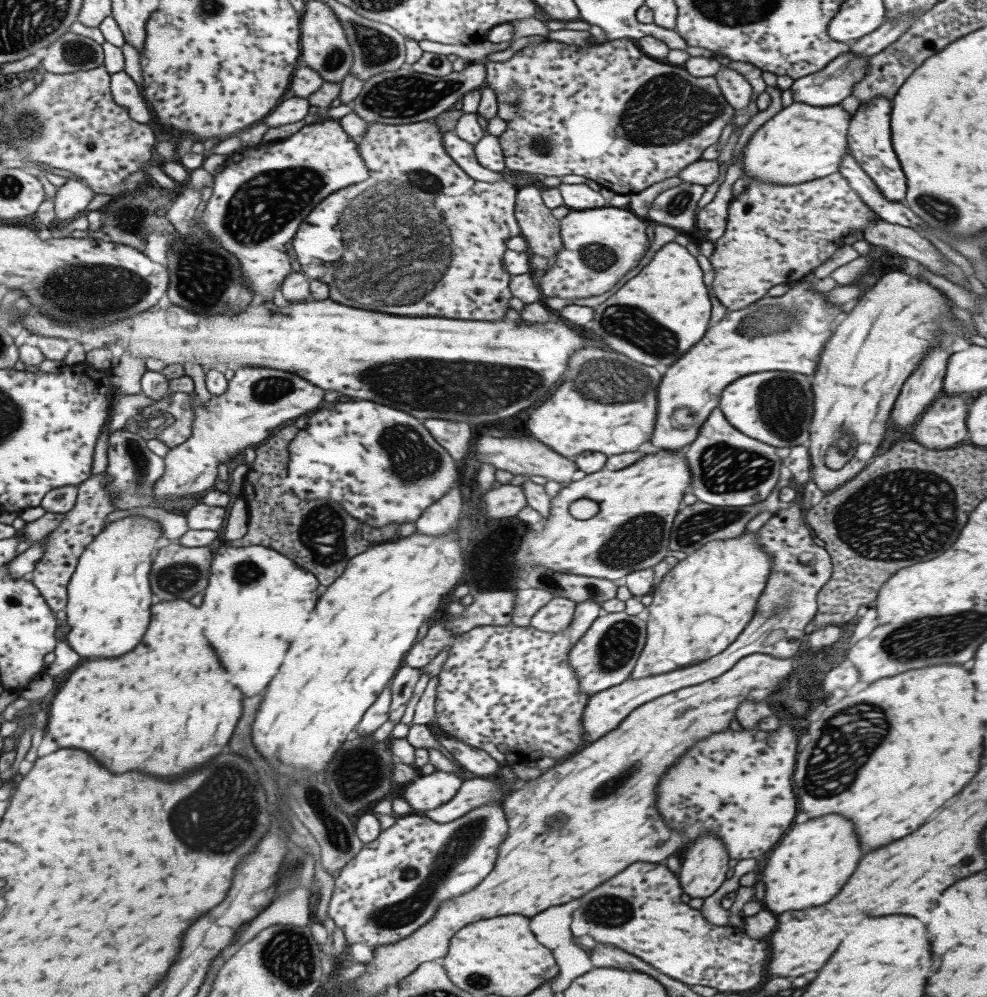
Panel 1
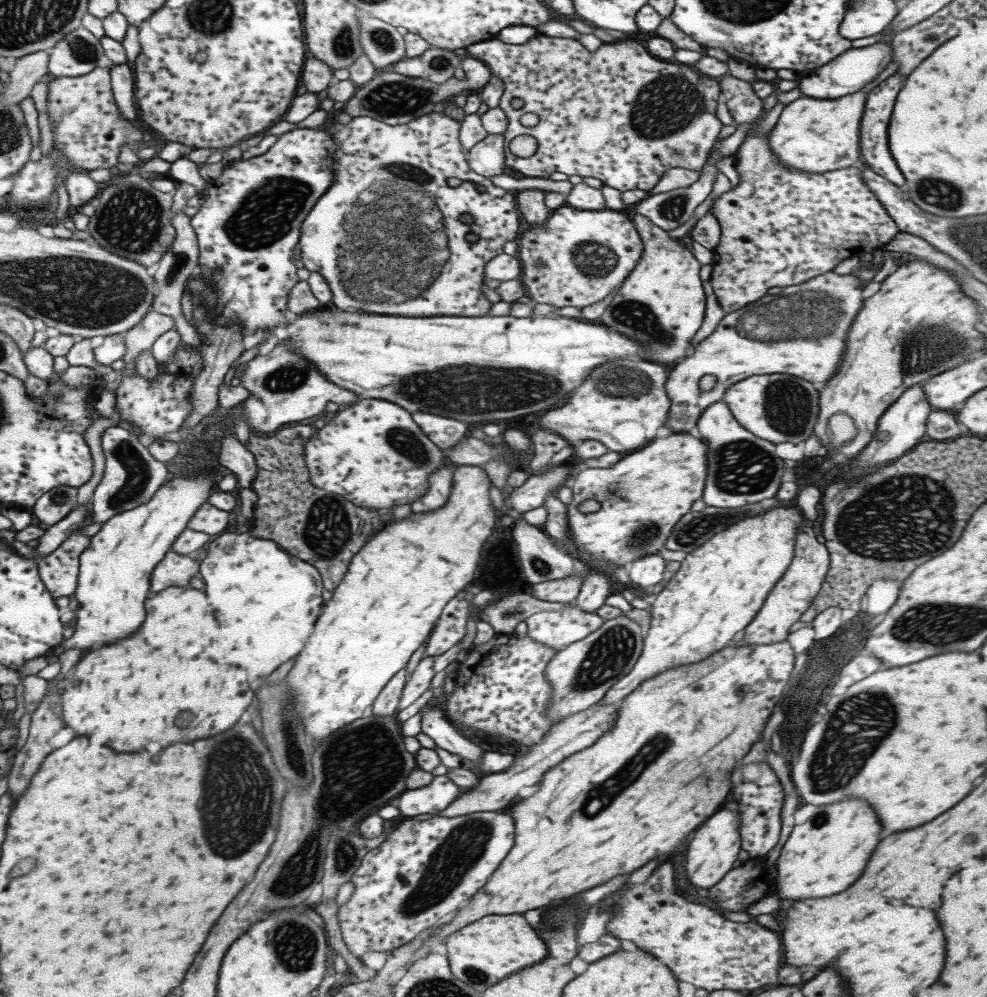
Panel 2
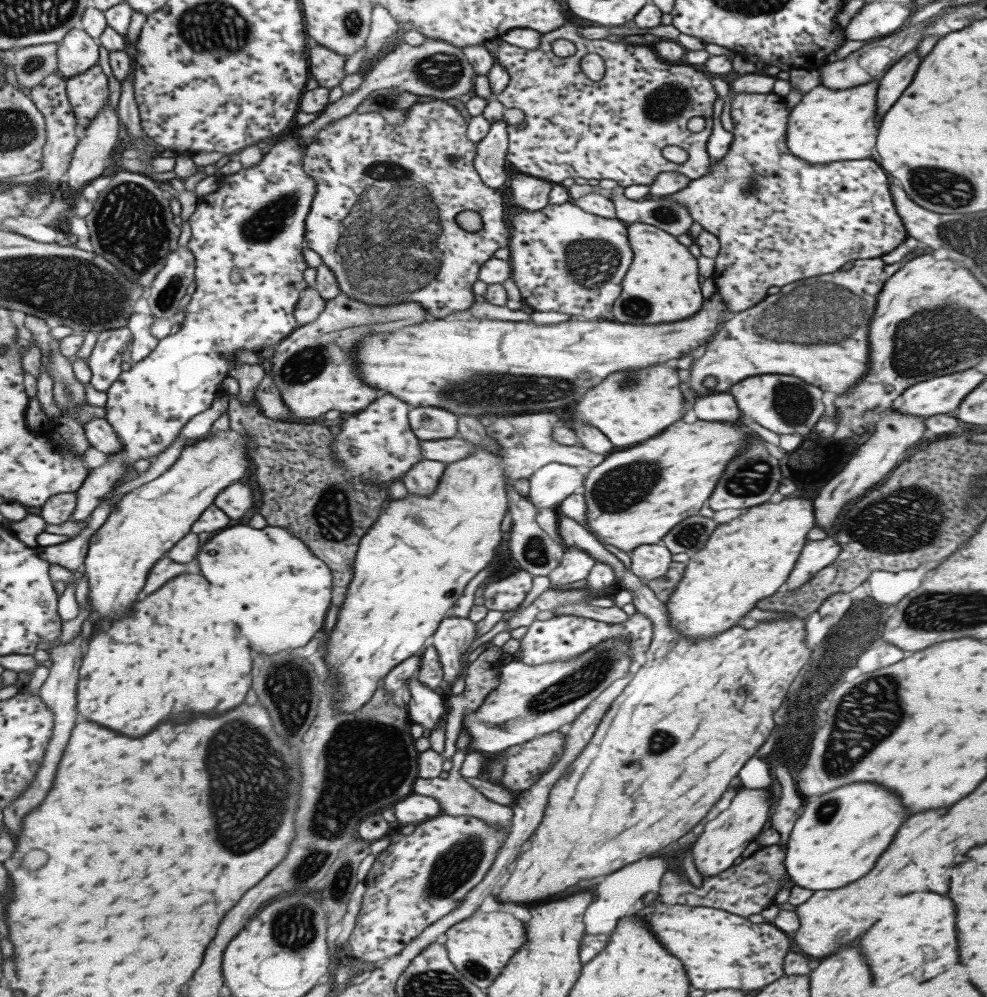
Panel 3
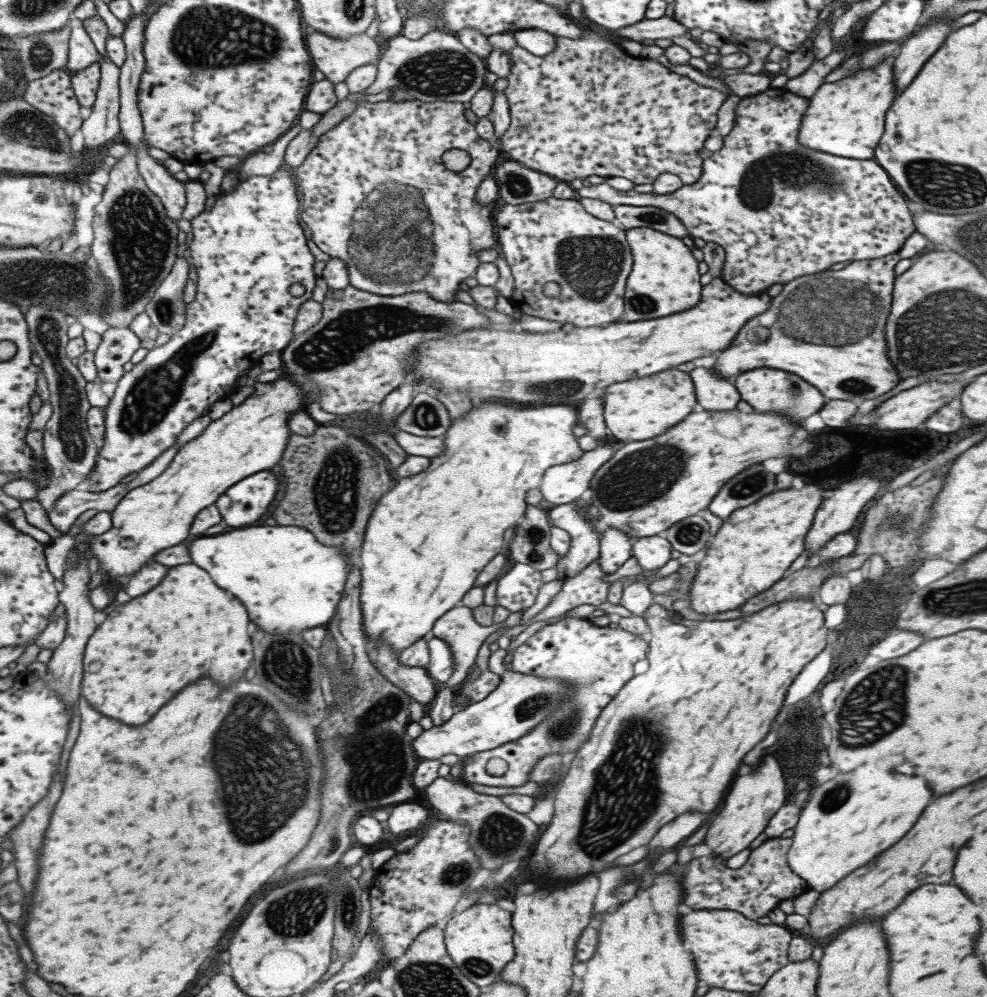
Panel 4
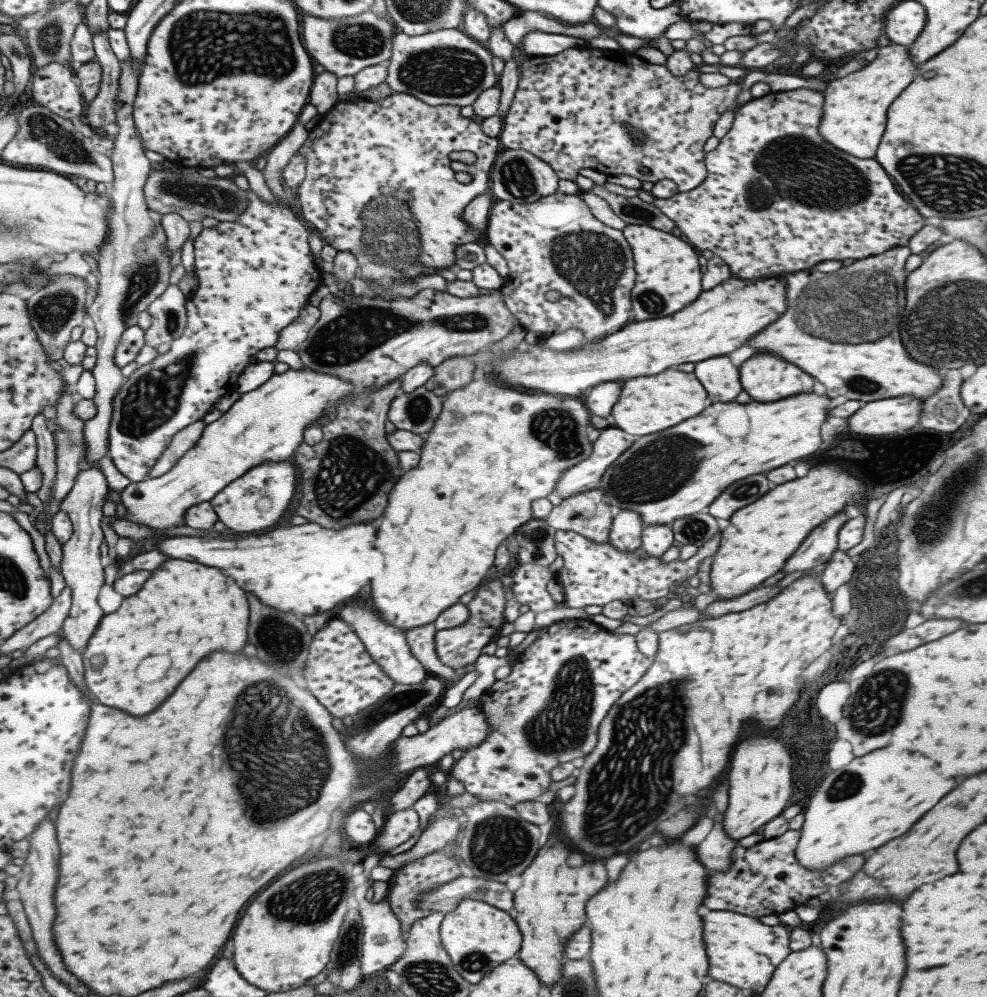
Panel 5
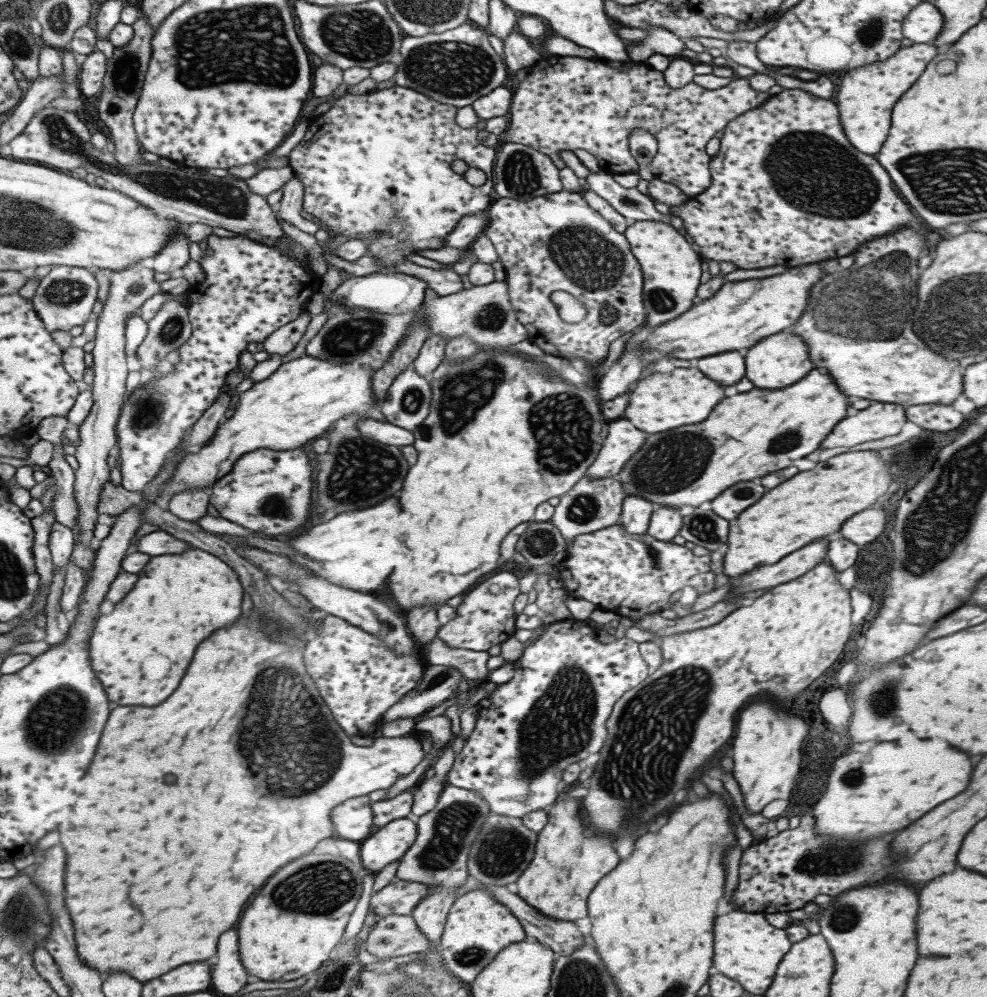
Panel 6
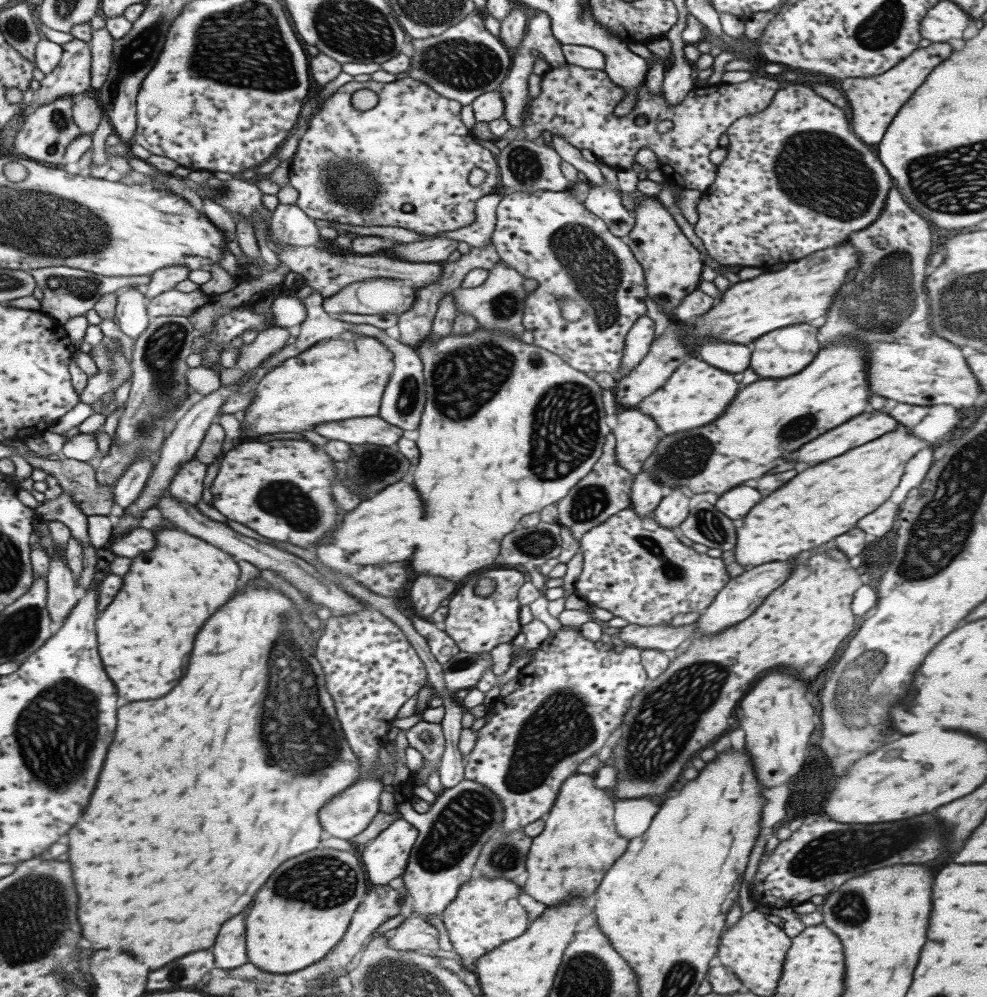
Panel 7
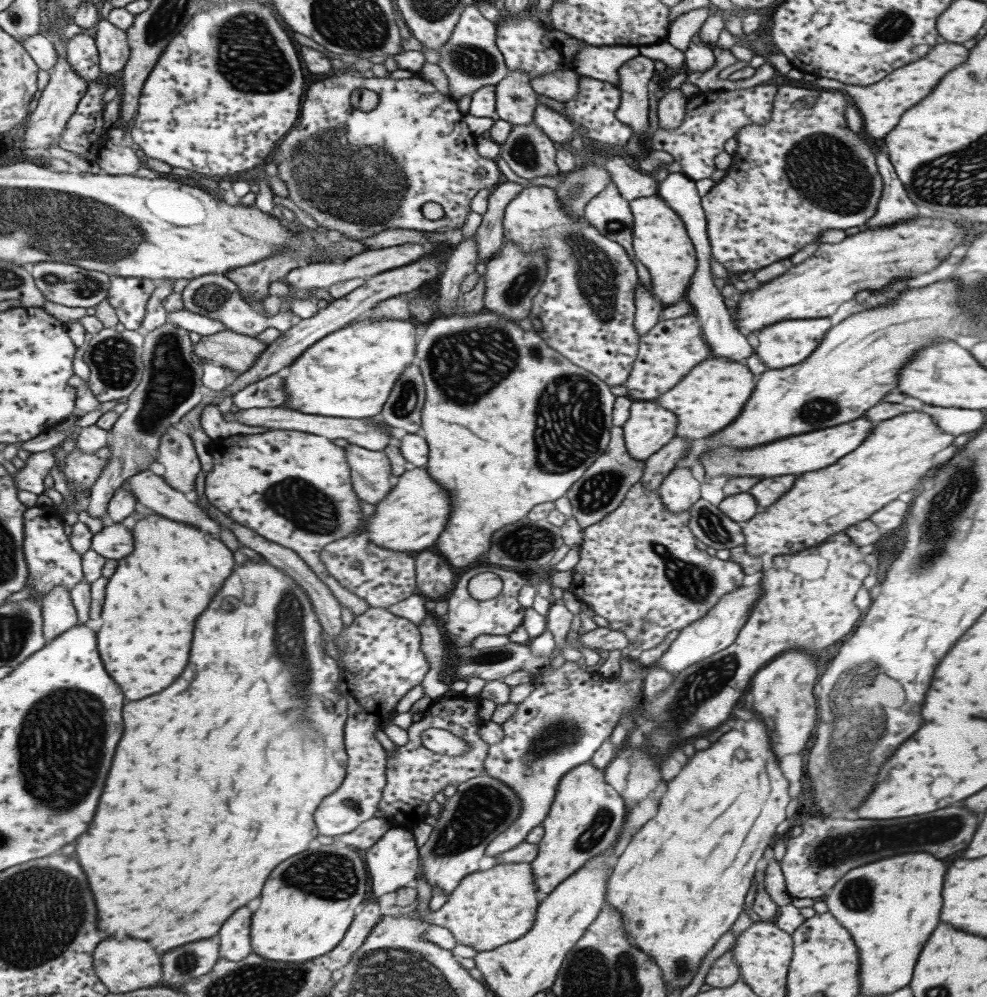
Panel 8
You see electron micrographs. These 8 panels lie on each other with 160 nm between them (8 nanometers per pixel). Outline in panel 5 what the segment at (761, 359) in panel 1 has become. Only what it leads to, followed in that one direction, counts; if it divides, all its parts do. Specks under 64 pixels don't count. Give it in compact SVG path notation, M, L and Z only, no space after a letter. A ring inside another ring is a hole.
M903 245L887 249L878 255L854 260L834 273L821 273L810 269L783 275L787 282L787 310L781 318L775 320L775 324L769 324L763 332L758 332L750 338L753 352L769 350L779 358L795 364L812 379L815 378L825 388L825 394L834 402L847 399L867 403L907 395L926 399L927 396L935 394L943 377L939 376L935 367L925 366L909 358L899 340L899 334L895 332L895 320L901 318L906 301L904 284L907 272L903 269L903 264L907 256L911 256L911 251L907 245Z

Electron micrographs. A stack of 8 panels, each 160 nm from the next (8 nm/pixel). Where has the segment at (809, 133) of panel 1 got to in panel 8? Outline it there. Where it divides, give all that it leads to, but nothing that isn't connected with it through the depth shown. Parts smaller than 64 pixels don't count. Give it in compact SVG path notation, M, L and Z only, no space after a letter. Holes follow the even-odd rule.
M945 41L932 46L931 50L921 60L897 68L895 72L887 74L883 80L879 80L877 84L871 84L871 86L841 84L828 78L816 78L814 82L818 88L845 92L853 100L853 104L857 106L857 110L859 110L859 114L863 118L862 132L867 133L871 138L883 138L887 132L891 132L891 128L899 122L899 116L907 108L911 108L919 100L923 100L923 96L927 96L927 92L933 90L937 80L941 80L951 68L959 66L965 58L967 58L967 50L961 44Z

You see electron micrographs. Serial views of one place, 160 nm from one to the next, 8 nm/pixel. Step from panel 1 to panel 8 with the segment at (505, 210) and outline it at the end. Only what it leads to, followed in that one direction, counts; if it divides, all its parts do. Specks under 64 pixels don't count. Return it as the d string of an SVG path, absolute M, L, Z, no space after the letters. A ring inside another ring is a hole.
M353 67L325 80L313 82L305 90L297 122L277 142L268 160L275 164L276 177L285 184L287 198L295 203L317 226L337 230L354 241L373 236L383 229L447 232L460 228L470 210L470 200L481 189L492 190L499 182L495 160L485 159L475 150L475 138L462 120L456 101L439 93L419 77L403 80L363 78ZM357 89L372 90L377 95L375 108L363 112L350 103L350 94ZM484 168L486 178L475 177L475 170ZM425 202L435 202L443 210L440 220L427 220L421 214Z

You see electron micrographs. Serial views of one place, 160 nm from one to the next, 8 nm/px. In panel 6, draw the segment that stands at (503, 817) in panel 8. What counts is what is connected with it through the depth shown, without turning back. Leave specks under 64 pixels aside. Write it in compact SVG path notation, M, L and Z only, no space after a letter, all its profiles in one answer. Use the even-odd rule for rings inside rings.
M445 784L437 799L436 805L429 810L429 812L413 818L413 821L416 824L417 834L413 844L398 860L396 873L393 878L403 879L405 882L418 882L419 884L426 884L426 886L434 888L430 893L421 897L421 900L417 902L417 906L415 906L410 913L417 930L421 932L421 936L425 938L427 944L430 944L429 948L423 950L423 953L427 952L426 955L420 958L420 960L415 961L422 965L423 972L445 972L447 976L450 976L445 965L443 965L443 961L441 961L440 937L449 908L456 900L456 890L464 884L465 878L468 876L466 862L469 847L473 844L480 824L488 817L488 814L490 814L488 804L480 796L477 796L474 792L468 791L467 789Z

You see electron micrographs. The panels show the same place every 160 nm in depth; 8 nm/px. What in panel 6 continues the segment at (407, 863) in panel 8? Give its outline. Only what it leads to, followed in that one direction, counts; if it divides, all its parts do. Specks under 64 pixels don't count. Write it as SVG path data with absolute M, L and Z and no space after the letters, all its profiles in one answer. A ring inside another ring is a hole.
M412 816L391 820L359 842L359 861L371 874L399 860L413 844L417 831Z

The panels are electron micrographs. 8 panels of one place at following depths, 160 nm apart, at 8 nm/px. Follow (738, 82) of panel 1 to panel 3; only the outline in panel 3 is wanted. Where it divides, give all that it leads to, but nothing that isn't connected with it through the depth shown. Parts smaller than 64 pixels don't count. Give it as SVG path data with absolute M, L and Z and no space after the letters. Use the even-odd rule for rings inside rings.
M772 91L767 94L751 94L750 92L733 92L733 97L730 104L730 117L733 128L730 131L732 141L730 142L727 152L712 165L710 164L708 171L701 179L690 180L690 183L674 192L672 195L667 195L666 200L674 200L677 204L682 204L689 213L692 222L697 222L702 230L706 230L716 236L720 249L717 256L714 258L714 267L712 271L712 279L715 288L722 298L726 309L732 314L739 311L747 310L760 300L763 300L767 295L769 286L785 286L789 283L794 283L796 280L804 279L822 274L829 274L839 270L844 262L874 259L887 252L891 252L896 246L899 246L908 234L901 222L897 212L895 212L894 202L891 198L888 180L884 170L873 159L863 160L842 160L827 164L809 164L796 156L793 156L786 147L786 128L787 119L790 108L784 105L784 99L775 95Z

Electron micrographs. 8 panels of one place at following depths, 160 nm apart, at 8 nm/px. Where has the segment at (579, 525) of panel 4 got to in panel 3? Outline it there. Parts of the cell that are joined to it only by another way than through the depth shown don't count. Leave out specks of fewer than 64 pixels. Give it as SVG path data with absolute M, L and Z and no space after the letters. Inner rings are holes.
M564 547L564 554L555 569L550 570L548 578L551 589L571 589L569 584L583 580L594 566L594 561L582 550L575 547Z

